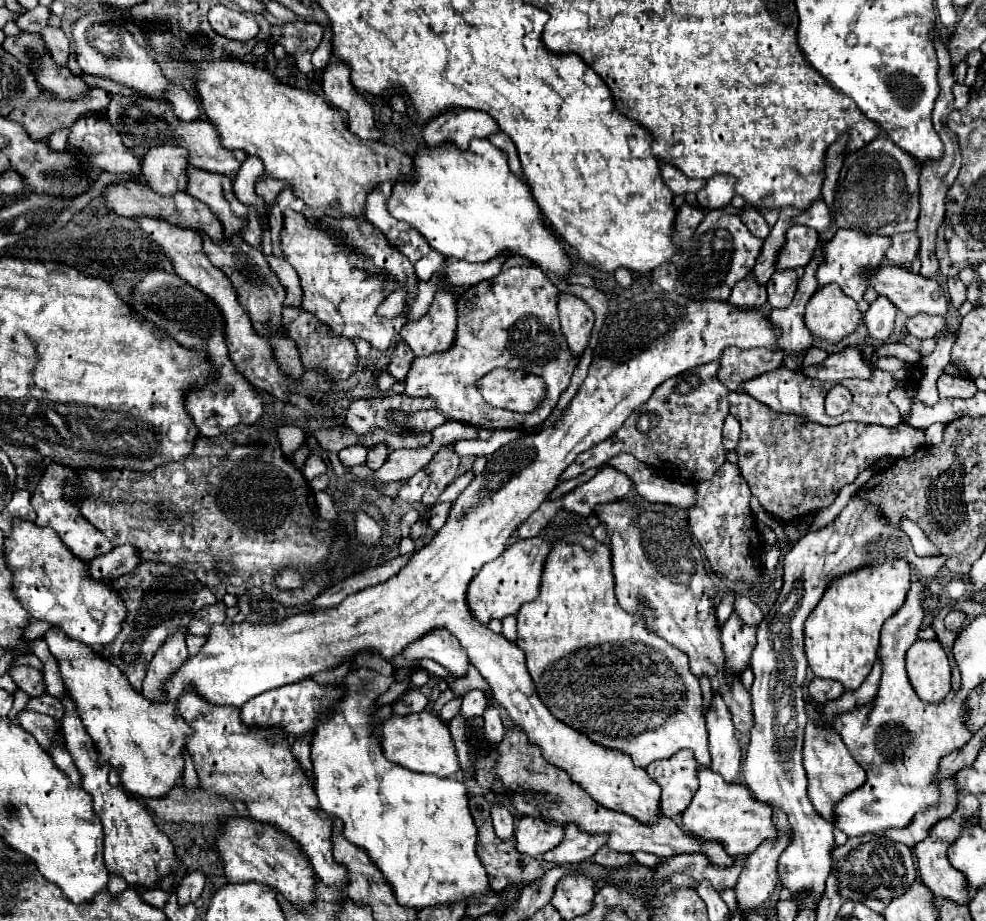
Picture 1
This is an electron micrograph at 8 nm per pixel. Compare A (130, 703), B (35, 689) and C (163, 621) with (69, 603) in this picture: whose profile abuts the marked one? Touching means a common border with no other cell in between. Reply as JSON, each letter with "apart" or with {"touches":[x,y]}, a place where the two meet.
{"A":{"touches":[72,638]},"B":"apart","C":{"touches":[124,617]}}

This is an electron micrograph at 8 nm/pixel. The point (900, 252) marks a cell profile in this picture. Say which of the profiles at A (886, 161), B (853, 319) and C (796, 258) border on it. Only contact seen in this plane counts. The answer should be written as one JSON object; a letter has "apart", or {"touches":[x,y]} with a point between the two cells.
{"A":{"touches":[903,232]},"B":"apart","C":"apart"}

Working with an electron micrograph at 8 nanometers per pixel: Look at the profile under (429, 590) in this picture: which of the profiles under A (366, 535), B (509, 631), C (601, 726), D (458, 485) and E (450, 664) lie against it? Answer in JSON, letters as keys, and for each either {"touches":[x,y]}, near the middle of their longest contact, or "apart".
{"A":"apart","B":{"touches":[507,638]},"C":{"touches":[565,722]},"D":{"touches":[463,490]},"E":{"touches":[450,634]}}

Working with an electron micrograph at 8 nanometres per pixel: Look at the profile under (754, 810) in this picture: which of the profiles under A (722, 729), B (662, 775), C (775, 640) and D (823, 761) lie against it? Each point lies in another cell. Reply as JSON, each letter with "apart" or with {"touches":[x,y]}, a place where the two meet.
{"A":{"touches":[722,776]},"B":{"touches":[693,794]},"C":{"touches":[753,794]},"D":"apart"}

